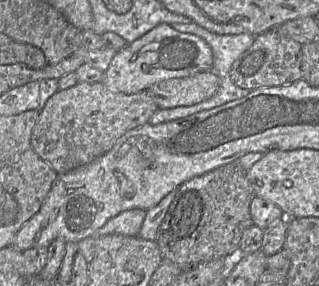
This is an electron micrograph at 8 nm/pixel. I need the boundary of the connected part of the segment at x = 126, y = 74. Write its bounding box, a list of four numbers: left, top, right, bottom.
[101,23,213,95]

